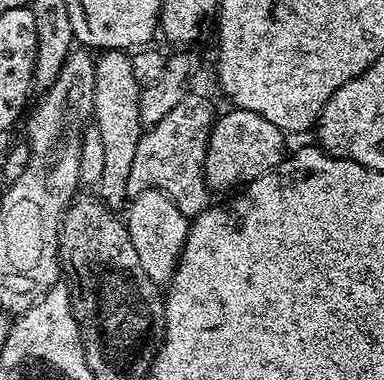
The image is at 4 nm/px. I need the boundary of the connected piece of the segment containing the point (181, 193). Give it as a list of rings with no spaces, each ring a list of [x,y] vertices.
[[[189,94],[161,122],[150,125],[139,137],[137,154],[129,169],[128,197],[134,198],[150,188],[165,193],[189,218],[199,216],[209,207],[209,189],[203,174],[203,163],[207,157],[207,141],[211,135],[211,125],[217,119],[217,112],[203,96]]]

